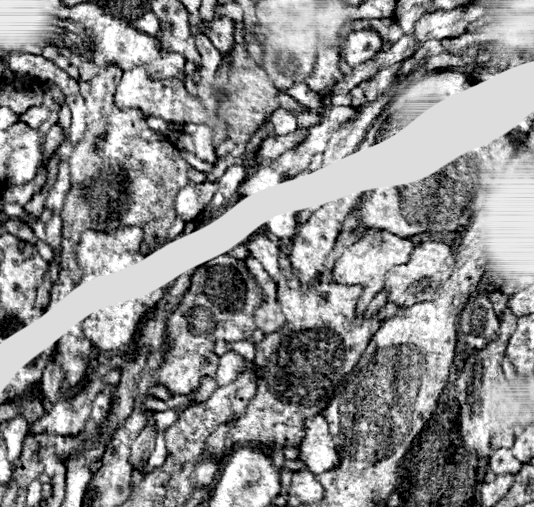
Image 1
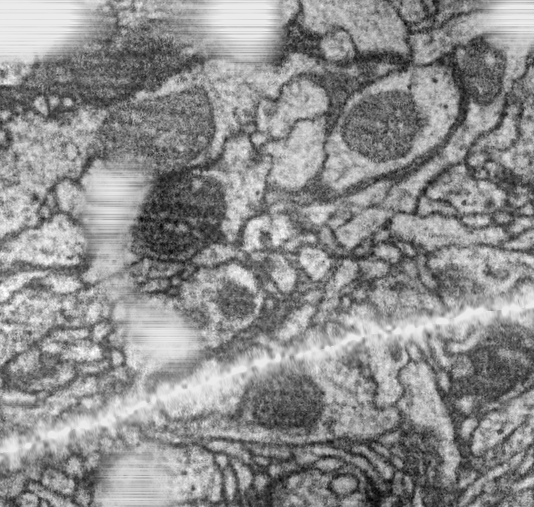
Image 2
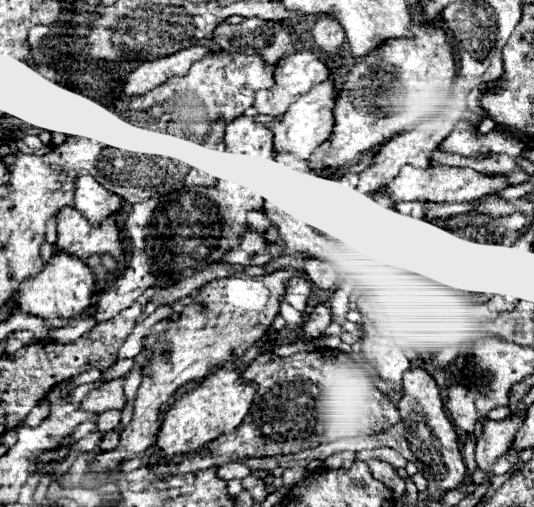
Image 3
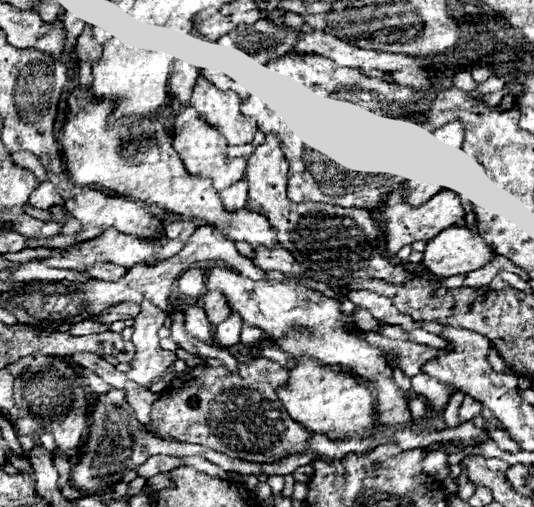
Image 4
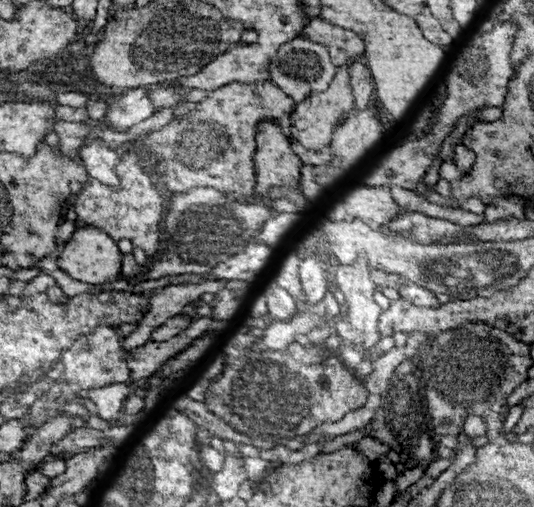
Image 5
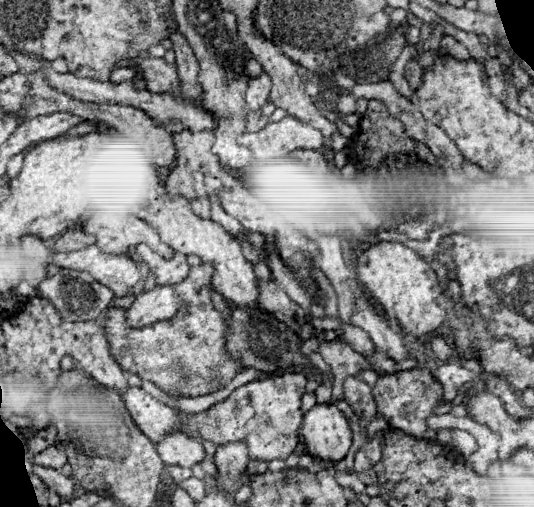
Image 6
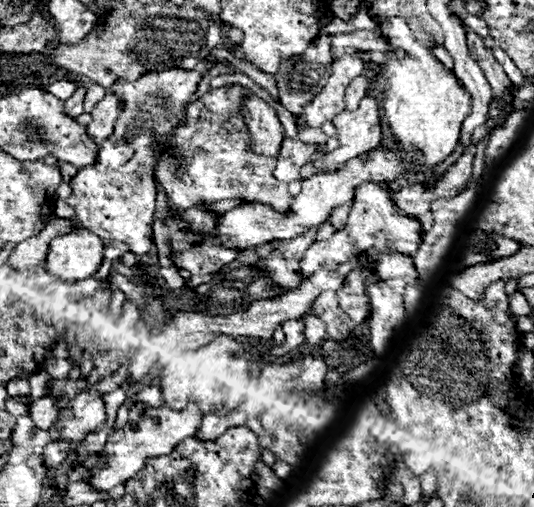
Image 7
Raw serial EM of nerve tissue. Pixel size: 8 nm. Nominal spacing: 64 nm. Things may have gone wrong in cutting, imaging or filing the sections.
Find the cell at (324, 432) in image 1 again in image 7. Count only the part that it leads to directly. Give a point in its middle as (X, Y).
(31, 125)

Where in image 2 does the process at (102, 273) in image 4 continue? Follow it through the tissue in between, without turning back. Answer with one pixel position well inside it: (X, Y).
(385, 252)

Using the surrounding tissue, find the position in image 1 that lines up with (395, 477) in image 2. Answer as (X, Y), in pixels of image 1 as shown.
(56, 65)

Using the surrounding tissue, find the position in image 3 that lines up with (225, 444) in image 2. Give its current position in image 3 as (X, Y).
(232, 468)

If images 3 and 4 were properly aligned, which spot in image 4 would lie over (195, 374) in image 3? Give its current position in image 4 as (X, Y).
(332, 365)

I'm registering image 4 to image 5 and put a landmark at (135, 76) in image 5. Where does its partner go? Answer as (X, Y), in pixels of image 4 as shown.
(419, 48)

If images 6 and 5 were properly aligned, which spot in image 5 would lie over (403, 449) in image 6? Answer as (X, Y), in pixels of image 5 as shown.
(56, 330)

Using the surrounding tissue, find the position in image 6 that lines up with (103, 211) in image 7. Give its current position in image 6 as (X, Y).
(280, 422)

